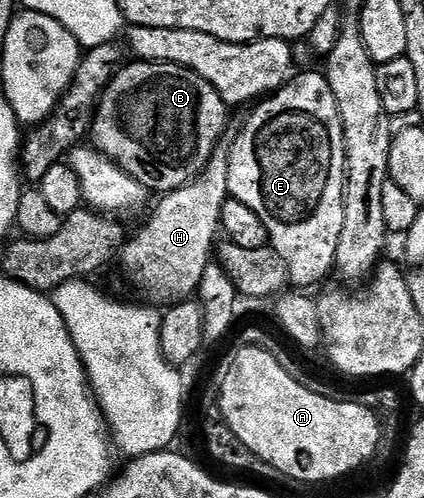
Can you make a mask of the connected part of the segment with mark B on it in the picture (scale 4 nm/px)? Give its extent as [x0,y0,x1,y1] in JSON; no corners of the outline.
[91,60,230,195]

